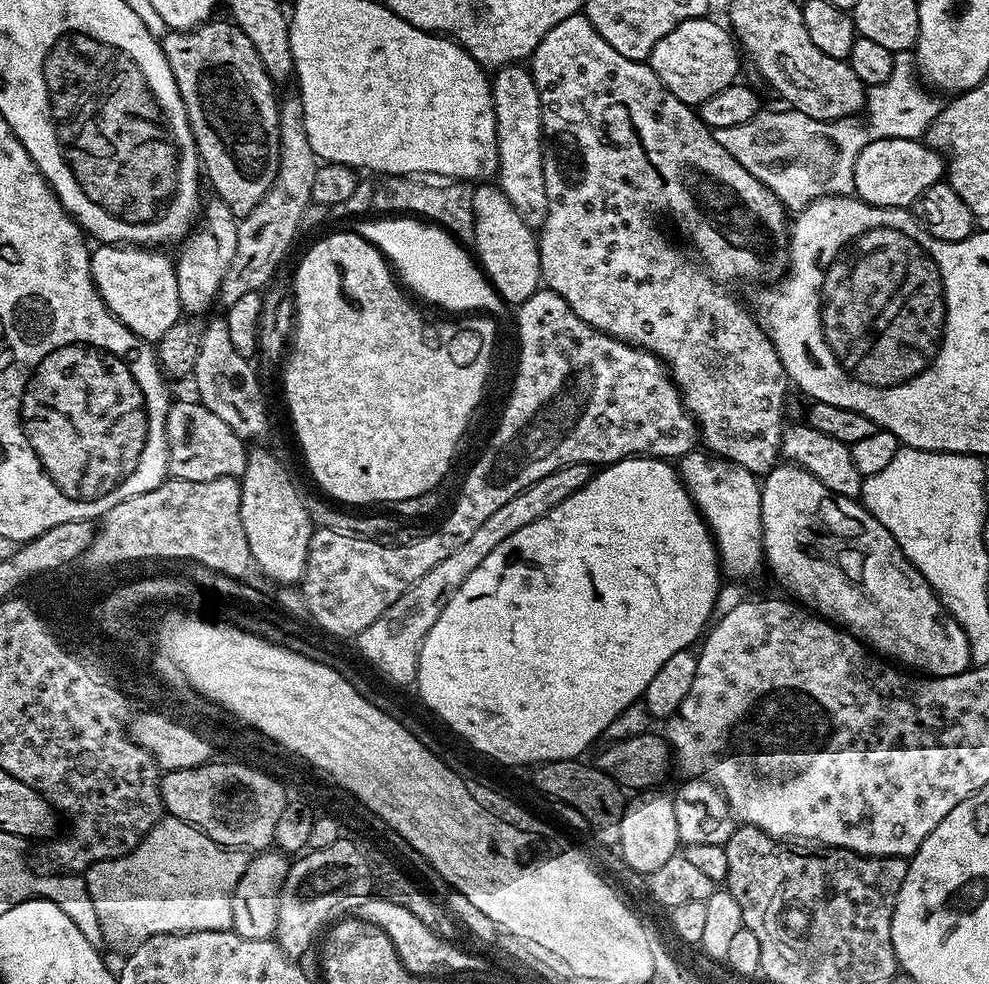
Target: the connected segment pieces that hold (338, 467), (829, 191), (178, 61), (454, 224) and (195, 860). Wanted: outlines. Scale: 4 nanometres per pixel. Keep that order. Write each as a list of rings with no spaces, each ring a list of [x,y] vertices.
[[[355,230],[336,232],[333,236],[318,241],[301,258],[296,276],[294,272],[294,294],[295,290],[296,333],[292,336],[292,349],[288,352],[288,365],[284,368],[284,396],[288,399],[288,412],[292,415],[293,426],[296,427],[296,440],[304,451],[304,460],[308,463],[313,478],[329,492],[327,495],[333,501],[344,506],[391,506],[400,499],[415,498],[426,491],[439,489],[439,484],[443,482],[444,475],[456,456],[456,447],[468,428],[468,419],[484,396],[484,383],[488,380],[488,367],[492,364],[492,347],[496,344],[497,321],[484,314],[464,314],[459,318],[448,318],[452,320],[435,320],[434,317],[427,316],[419,308],[421,305],[402,287],[383,253],[370,241],[360,237]]]
[[[911,51],[897,52],[894,55],[894,70],[890,70],[890,78],[886,78],[886,82],[882,82],[878,86],[868,88],[866,92],[866,113],[868,112],[868,124],[863,124],[860,118],[845,118],[843,120],[815,120],[806,114],[795,110],[784,110],[788,112],[768,112],[762,110],[754,118],[750,118],[750,122],[742,122],[742,126],[726,126],[725,128],[715,129],[716,141],[718,146],[724,147],[729,154],[734,154],[734,158],[738,158],[738,162],[742,166],[746,166],[746,170],[750,170],[750,174],[754,174],[754,178],[758,178],[758,182],[771,190],[771,192],[784,203],[785,209],[799,210],[807,208],[816,200],[821,200],[824,196],[850,196],[855,193],[854,186],[854,162],[858,162],[858,154],[871,142],[871,140],[889,140],[890,138],[902,138],[903,140],[920,140],[927,133],[928,127],[934,122],[934,118],[940,113],[941,101],[936,101],[931,96],[933,93],[918,79],[918,69],[914,63],[914,56]]]
[[[213,18],[199,28],[172,30],[164,36],[164,53],[170,62],[174,82],[182,94],[188,121],[196,139],[196,149],[200,155],[203,175],[212,183],[215,199],[226,202],[238,218],[250,214],[270,190],[278,174],[278,92],[258,58],[258,50],[250,43],[250,38],[242,34],[240,27],[227,19]]]
[[[384,176],[376,184],[371,211],[376,214],[407,214],[439,225],[464,246],[475,245],[474,188],[468,182],[441,182],[418,176]]]
[[[168,814],[144,835],[144,841],[130,854],[117,860],[91,864],[83,877],[90,890],[94,910],[98,910],[98,922],[104,931],[105,941],[109,945],[122,943],[124,919],[128,919],[128,936],[132,942],[139,942],[167,932],[229,931],[232,926],[232,895],[249,859],[247,851],[215,844],[195,825]]]

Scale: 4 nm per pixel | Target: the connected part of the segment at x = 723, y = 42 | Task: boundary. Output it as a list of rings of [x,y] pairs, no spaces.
[[[712,18],[682,22],[674,26],[648,56],[647,63],[651,64],[654,74],[658,74],[662,86],[684,104],[699,106],[726,90],[726,86],[737,83],[741,53],[733,33],[721,24],[715,24]]]

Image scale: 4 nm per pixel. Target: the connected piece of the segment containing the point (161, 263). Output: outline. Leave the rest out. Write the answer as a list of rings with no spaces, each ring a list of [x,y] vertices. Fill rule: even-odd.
[[[100,244],[90,252],[92,281],[102,302],[122,326],[149,342],[160,340],[170,326],[182,320],[176,266],[173,257],[164,252],[167,251],[134,244]]]

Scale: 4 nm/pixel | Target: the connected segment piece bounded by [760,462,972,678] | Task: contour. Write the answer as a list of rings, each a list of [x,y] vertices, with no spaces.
[[[791,462],[777,463],[763,477],[760,497],[766,568],[795,603],[832,621],[873,653],[913,673],[931,678],[957,676],[968,671],[972,656],[962,626],[941,608],[936,592],[913,564],[908,563],[890,530],[878,518],[869,516],[859,499],[834,495],[814,474]]]

